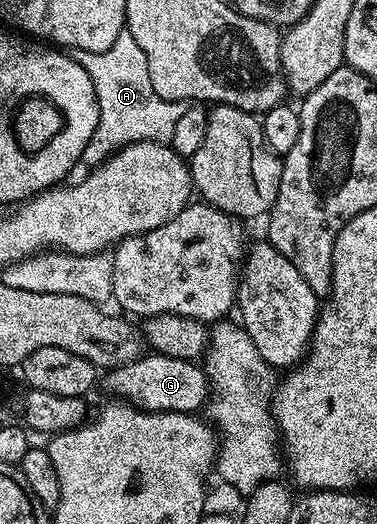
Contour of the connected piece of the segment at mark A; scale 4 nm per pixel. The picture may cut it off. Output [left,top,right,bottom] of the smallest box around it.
[75,30,186,165]

